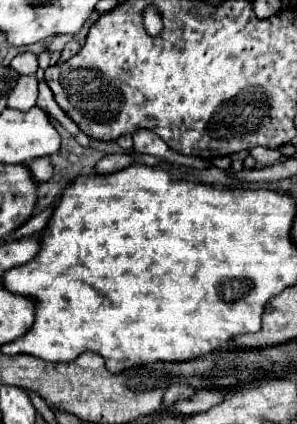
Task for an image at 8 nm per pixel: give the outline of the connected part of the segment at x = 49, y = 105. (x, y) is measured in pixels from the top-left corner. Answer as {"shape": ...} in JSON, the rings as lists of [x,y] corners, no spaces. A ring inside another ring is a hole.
{"shape":[[[41,81],[41,85],[39,85],[39,99],[37,99],[35,107],[39,107],[41,111],[45,111],[45,113],[47,113],[51,119],[55,119],[57,123],[61,123],[71,135],[77,135],[77,133],[79,133],[77,125],[71,123],[71,119],[65,117],[65,113],[63,113],[63,111],[59,109],[59,105],[53,101],[53,93],[51,93],[51,89],[45,85],[45,81]]]}

